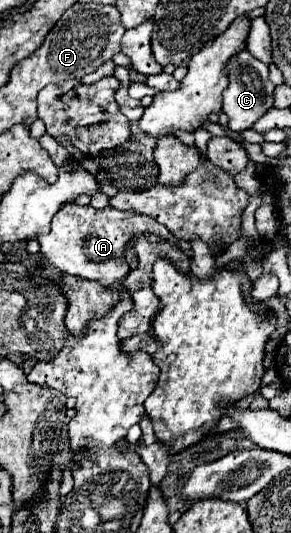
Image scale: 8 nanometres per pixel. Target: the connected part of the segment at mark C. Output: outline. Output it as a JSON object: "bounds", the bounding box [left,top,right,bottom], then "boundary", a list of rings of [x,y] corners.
{"bounds":[221,50,275,132],"boundary":[[[247,50],[239,52],[227,66],[229,86],[223,92],[223,108],[221,112],[229,118],[229,130],[245,132],[253,128],[253,124],[273,106],[273,90],[275,84],[269,80],[269,68],[263,66],[257,58],[253,58]]]}

